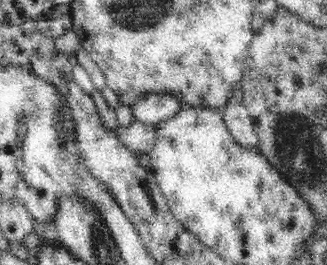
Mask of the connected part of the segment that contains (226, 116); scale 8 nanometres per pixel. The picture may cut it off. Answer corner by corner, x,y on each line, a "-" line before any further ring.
234,95
223,105
223,120
228,126
234,140
242,146
250,146
259,151
252,118
242,98

